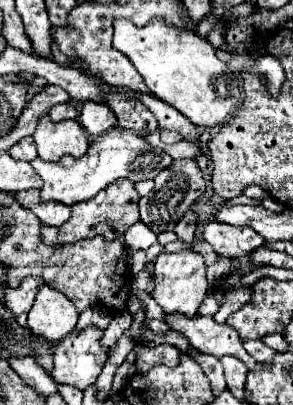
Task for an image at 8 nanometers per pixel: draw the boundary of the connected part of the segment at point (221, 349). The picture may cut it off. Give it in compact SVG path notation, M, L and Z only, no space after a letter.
M167 315L165 321L171 329L183 333L189 339L189 343L201 353L209 353L215 359L233 355L241 359L249 369L257 365L255 359L245 351L239 333L229 325L215 323L213 317L195 315L193 319L189 319L185 315Z

